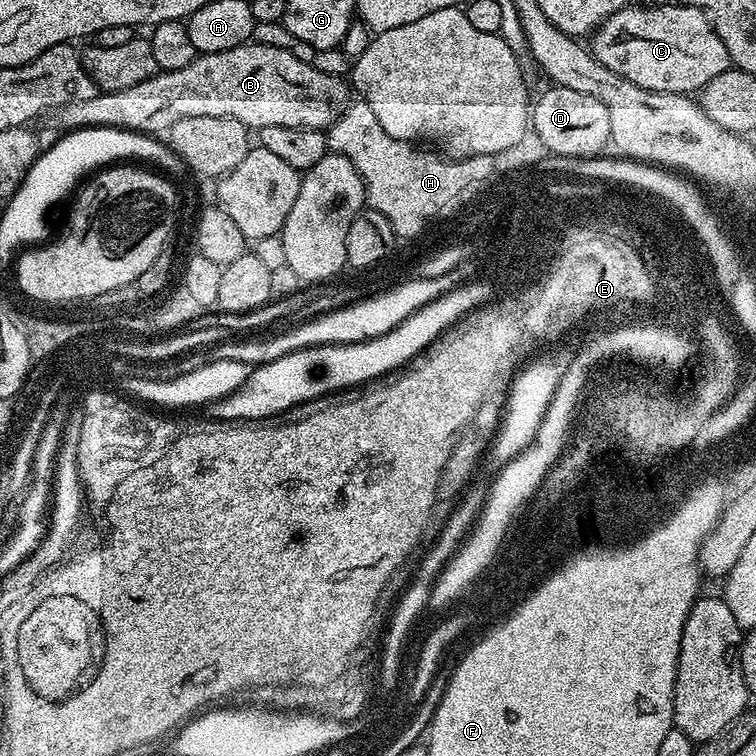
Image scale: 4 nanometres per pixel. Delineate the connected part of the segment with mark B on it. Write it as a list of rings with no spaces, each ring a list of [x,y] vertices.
[[[249,42],[242,46],[234,46],[234,50],[222,50],[218,54],[206,52],[197,55],[196,59],[190,62],[190,66],[182,66],[182,70],[170,70],[169,72],[157,71],[155,76],[146,78],[146,82],[138,82],[138,86],[130,86],[126,90],[118,90],[117,92],[100,92],[94,98],[88,98],[82,102],[63,104],[62,107],[55,109],[51,113],[50,119],[58,127],[64,128],[60,130],[75,130],[77,128],[123,128],[127,131],[139,132],[141,134],[160,134],[156,132],[162,132],[164,134],[176,122],[181,122],[184,118],[206,118],[207,116],[210,118],[232,117],[244,124],[248,130],[259,130],[266,126],[294,126],[295,128],[318,128],[327,130],[332,127],[334,122],[338,122],[338,118],[347,110],[350,103],[348,92],[350,93],[349,85],[341,77],[322,74],[322,70],[318,70],[313,64],[298,62],[298,58],[294,58],[294,54],[290,54],[290,50],[278,50],[278,46],[262,46],[255,42]]]

